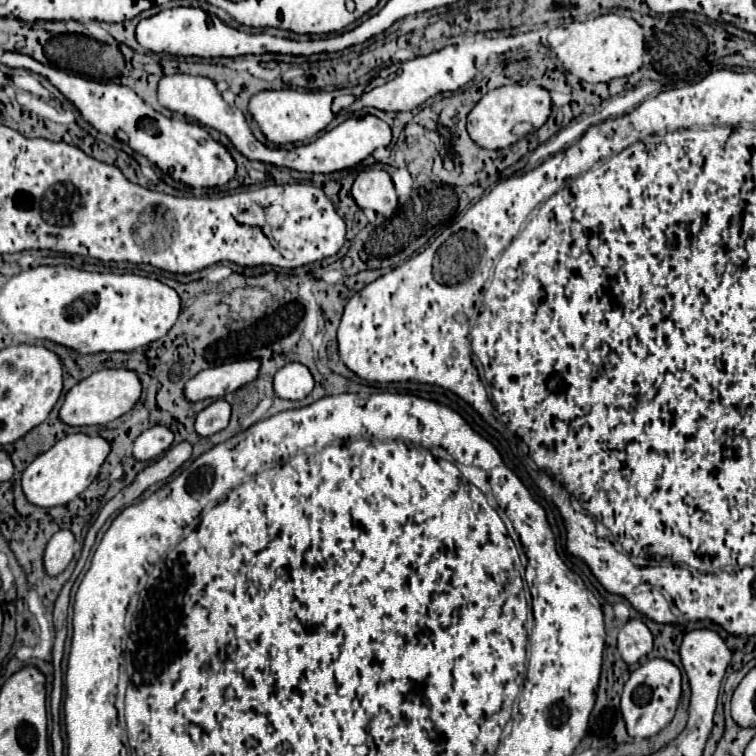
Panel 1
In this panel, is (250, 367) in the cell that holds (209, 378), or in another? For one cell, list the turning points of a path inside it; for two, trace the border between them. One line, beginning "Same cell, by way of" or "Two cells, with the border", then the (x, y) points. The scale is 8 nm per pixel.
Same cell, by way of (229, 378)

